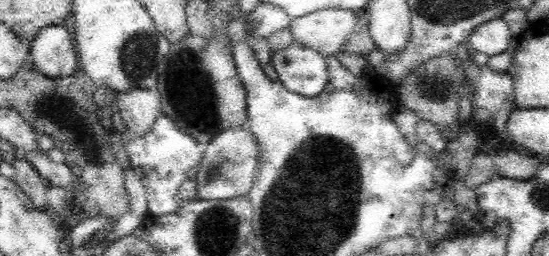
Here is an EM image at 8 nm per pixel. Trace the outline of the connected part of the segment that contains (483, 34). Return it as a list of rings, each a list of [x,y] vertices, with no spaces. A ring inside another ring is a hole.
[[[501,17],[477,26],[467,38],[466,44],[471,52],[495,56],[508,49],[511,38],[515,37],[510,34],[508,24]]]

